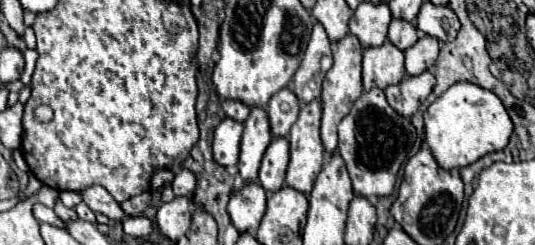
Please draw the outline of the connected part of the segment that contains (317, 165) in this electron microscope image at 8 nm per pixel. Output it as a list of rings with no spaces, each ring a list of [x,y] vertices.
[[[311,100],[307,104],[301,104],[299,118],[289,132],[291,160],[289,160],[285,182],[303,194],[311,192],[315,176],[323,166],[325,148],[319,134],[321,108],[323,108],[321,100]]]

